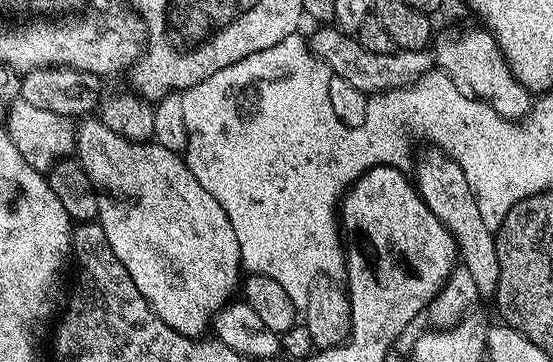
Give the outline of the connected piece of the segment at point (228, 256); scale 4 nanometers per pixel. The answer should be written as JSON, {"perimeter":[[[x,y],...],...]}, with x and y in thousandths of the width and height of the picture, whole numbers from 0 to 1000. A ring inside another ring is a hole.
{"perimeter":[[[154,329],[145,343],[137,348],[136,434],[175,522],[175,610],[186,627],[186,649],[193,649],[193,671],[201,671],[208,715],[230,738],[237,782],[251,793],[251,815],[266,826],[302,903],[340,931],[362,934],[369,923],[363,917],[380,906],[382,878],[416,840],[420,809],[427,798],[430,807],[439,776],[432,660],[425,660],[425,627],[418,627],[410,583],[345,483],[318,420],[282,395],[233,390],[179,329]]]}

